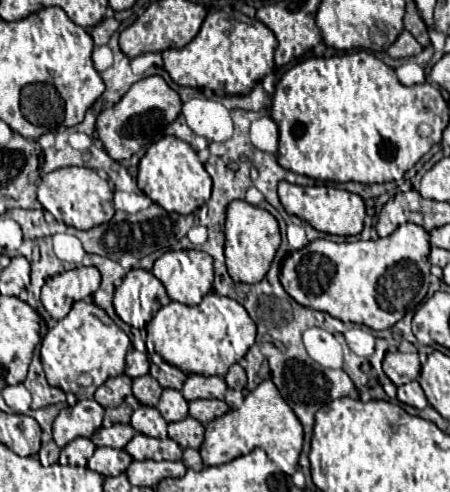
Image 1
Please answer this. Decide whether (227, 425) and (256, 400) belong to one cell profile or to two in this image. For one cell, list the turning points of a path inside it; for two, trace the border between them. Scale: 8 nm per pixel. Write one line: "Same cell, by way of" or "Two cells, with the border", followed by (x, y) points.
Same cell, by way of (243, 416)

